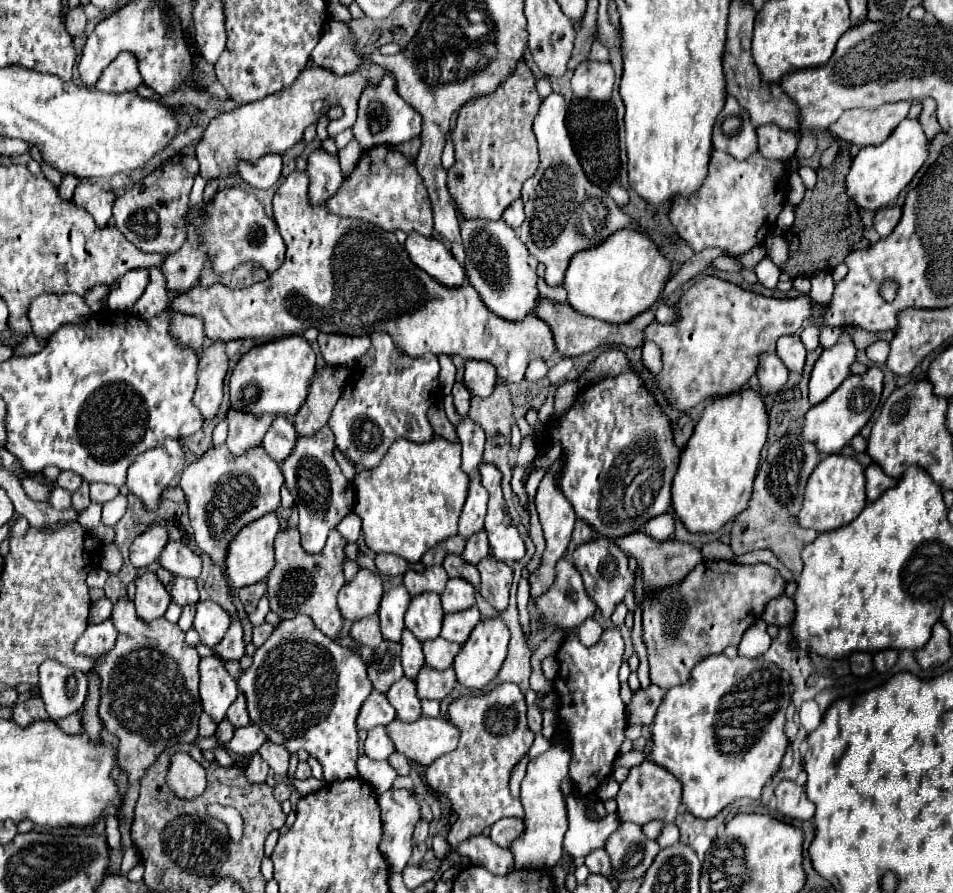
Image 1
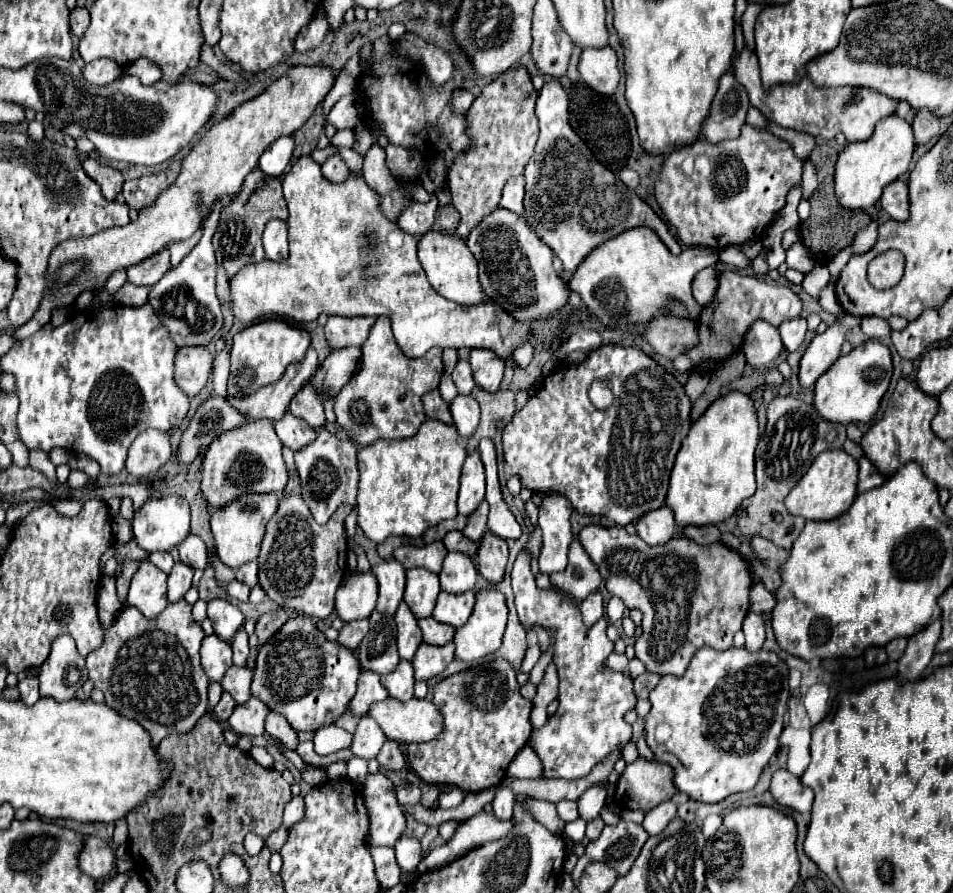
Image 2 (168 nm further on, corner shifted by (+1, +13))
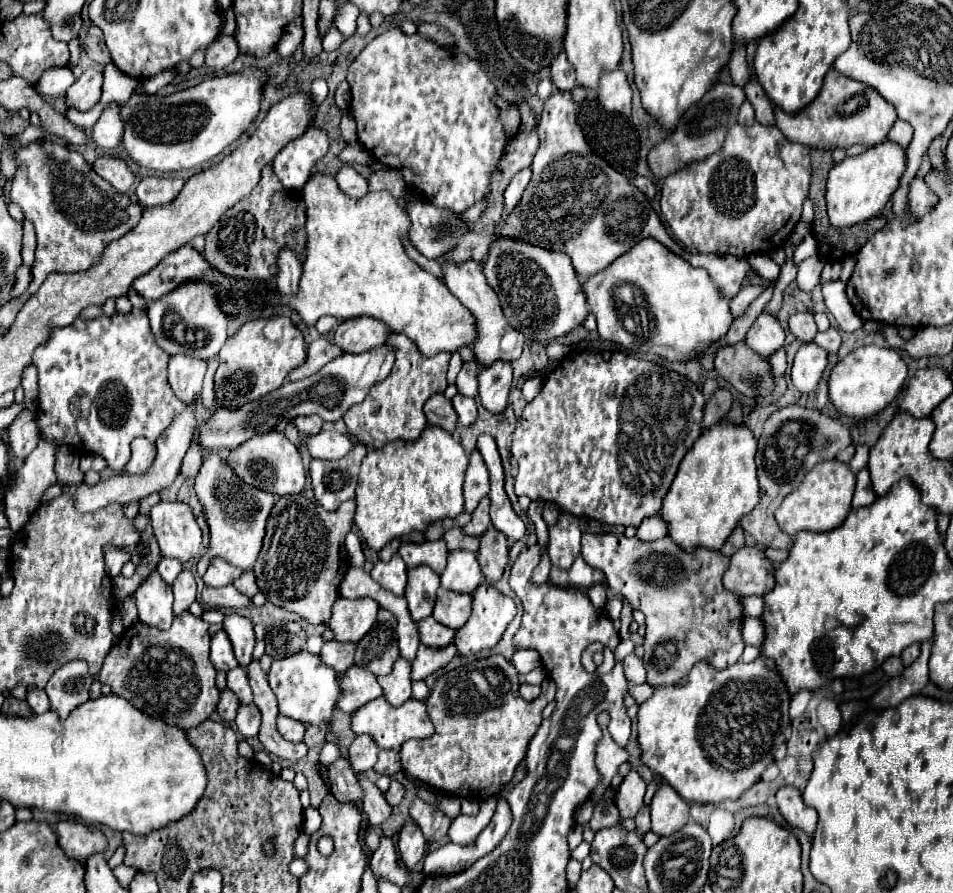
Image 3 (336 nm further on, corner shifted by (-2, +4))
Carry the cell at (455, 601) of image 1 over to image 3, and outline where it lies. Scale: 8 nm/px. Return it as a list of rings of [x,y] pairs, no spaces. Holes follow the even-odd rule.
[[[468,550],[450,552],[448,566],[446,566],[444,574],[440,574],[440,578],[442,578],[444,588],[448,588],[452,592],[462,592],[462,594],[474,592],[484,582],[476,554],[472,554]]]

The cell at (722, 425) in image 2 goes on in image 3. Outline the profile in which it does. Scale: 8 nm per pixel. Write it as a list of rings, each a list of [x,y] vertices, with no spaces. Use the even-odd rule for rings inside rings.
[[[718,422],[688,450],[680,462],[676,480],[664,498],[660,516],[668,522],[670,538],[684,550],[698,546],[720,550],[744,514],[758,504],[758,476],[756,476],[756,438],[750,428]]]

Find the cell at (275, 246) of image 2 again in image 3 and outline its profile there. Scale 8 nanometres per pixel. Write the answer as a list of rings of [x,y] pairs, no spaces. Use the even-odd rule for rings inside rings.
[[[282,248],[278,254],[278,274],[276,274],[276,288],[282,294],[294,294],[298,290],[298,280],[302,274],[302,264],[290,248]]]

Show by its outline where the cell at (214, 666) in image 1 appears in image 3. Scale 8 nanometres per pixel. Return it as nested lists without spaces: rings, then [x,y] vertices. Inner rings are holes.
[[[220,630],[214,638],[212,638],[212,650],[210,650],[210,660],[214,664],[214,668],[218,672],[230,672],[232,668],[238,666],[234,652],[232,652],[232,644],[226,636],[224,630]]]

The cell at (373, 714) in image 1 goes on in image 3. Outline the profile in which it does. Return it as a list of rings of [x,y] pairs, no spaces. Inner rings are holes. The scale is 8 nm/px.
[[[352,666],[342,676],[342,696],[340,696],[338,708],[350,714],[350,712],[356,712],[356,708],[380,696],[382,696],[382,688],[376,682],[376,676],[364,668]]]

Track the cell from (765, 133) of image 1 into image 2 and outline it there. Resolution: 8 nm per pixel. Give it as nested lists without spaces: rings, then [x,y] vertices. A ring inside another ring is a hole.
[[[749,107],[749,111],[747,111],[747,123],[755,125],[755,127],[767,127],[767,119],[761,115],[761,111],[757,107]]]

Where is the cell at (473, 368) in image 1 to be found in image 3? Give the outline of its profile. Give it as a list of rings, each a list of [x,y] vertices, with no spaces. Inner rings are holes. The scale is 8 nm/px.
[[[496,360],[490,366],[482,366],[478,374],[478,390],[482,406],[492,414],[500,414],[508,404],[510,384],[512,384],[510,362]]]

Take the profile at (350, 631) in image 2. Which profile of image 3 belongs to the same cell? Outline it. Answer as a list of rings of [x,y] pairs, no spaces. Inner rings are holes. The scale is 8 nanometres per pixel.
[[[326,642],[320,656],[324,664],[330,664],[340,676],[354,664],[354,652],[356,652],[356,644],[354,642]]]

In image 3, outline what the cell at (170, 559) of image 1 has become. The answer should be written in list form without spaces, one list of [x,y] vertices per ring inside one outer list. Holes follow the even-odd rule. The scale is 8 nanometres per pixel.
[[[216,558],[216,560],[210,560],[208,570],[206,570],[206,574],[204,574],[204,582],[206,582],[206,586],[220,588],[220,586],[232,584],[236,578],[240,578],[240,574],[242,574],[240,568],[230,566],[228,562]]]

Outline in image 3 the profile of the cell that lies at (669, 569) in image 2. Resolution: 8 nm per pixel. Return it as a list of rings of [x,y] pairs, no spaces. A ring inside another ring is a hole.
[[[584,534],[582,536],[582,558],[604,572],[606,584],[612,594],[622,596],[630,602],[632,610],[642,610],[646,616],[646,636],[644,636],[644,666],[648,672],[650,686],[680,684],[692,666],[700,660],[710,662],[714,668],[726,668],[740,660],[742,642],[742,598],[730,592],[722,584],[722,576],[730,564],[728,556],[716,550],[696,548],[694,552],[682,550],[672,538],[656,542],[642,542],[638,538],[626,538],[624,534]]]

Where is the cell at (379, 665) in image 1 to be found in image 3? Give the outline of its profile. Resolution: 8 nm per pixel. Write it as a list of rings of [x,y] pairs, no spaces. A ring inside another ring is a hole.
[[[380,608],[374,626],[358,642],[356,666],[368,668],[376,676],[386,676],[392,672],[392,666],[400,658],[396,642],[396,618],[388,610]]]

